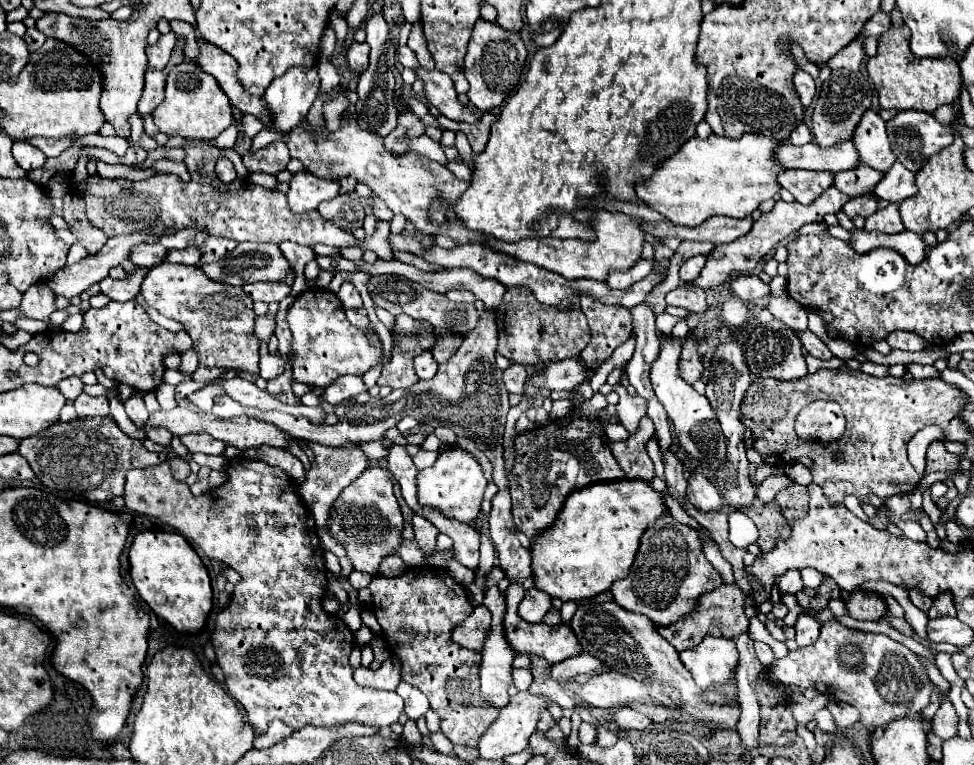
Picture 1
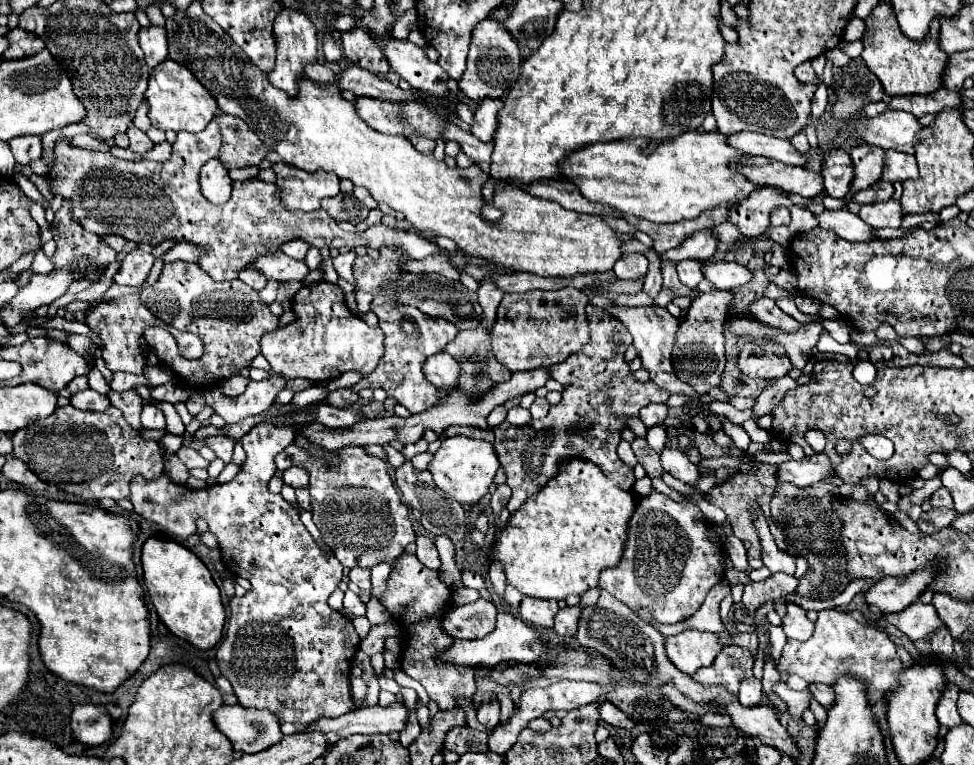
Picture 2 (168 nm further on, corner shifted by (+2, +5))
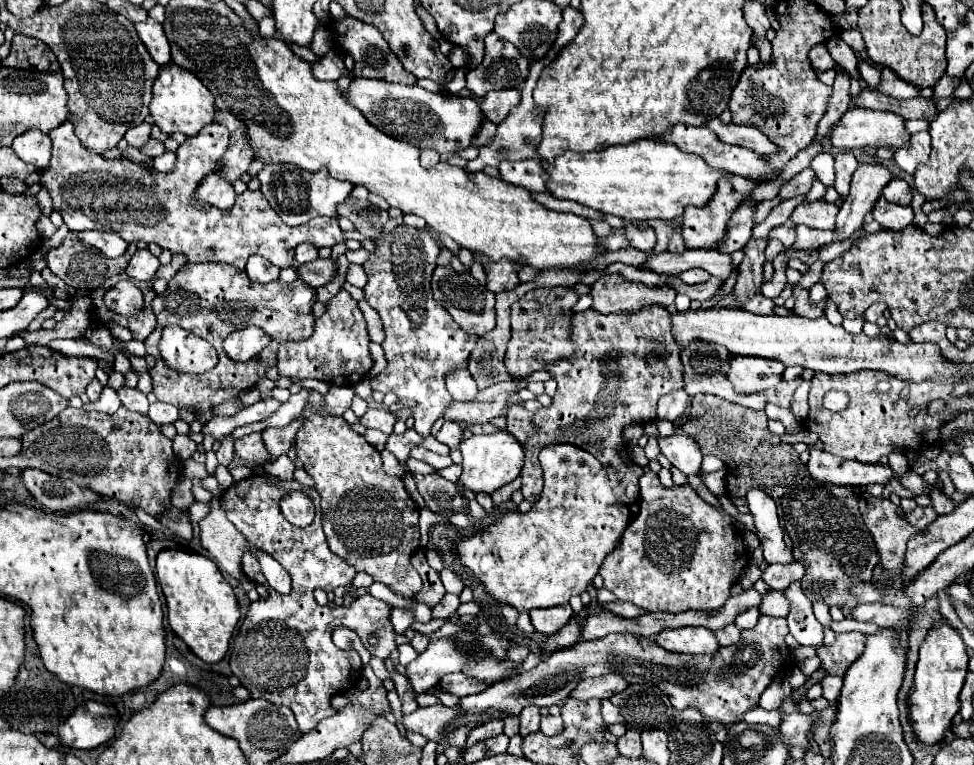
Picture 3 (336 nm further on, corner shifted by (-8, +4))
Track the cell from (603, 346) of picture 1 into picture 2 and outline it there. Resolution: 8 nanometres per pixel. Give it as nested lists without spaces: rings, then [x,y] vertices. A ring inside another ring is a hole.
[[[587,304],[587,318],[591,328],[591,340],[583,346],[581,352],[571,354],[565,362],[551,366],[551,374],[565,386],[561,402],[549,410],[543,420],[533,420],[527,426],[511,426],[503,422],[495,426],[495,452],[501,460],[501,466],[507,474],[507,484],[513,490],[513,496],[507,504],[509,512],[517,512],[525,500],[549,478],[557,476],[563,462],[573,458],[589,460],[597,468],[601,468],[607,478],[615,480],[621,488],[631,490],[635,484],[633,468],[625,466],[617,456],[617,444],[621,440],[619,430],[623,422],[615,416],[639,416],[639,410],[651,402],[665,402],[669,394],[655,386],[653,382],[637,382],[631,378],[631,370],[627,370],[621,354],[631,344],[629,330],[617,318],[607,314],[603,308]]]

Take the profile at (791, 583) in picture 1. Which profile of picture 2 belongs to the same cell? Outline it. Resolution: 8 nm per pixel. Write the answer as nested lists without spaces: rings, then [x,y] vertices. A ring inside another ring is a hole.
[[[755,510],[755,526],[761,534],[761,544],[763,544],[763,564],[771,570],[771,572],[785,572],[785,574],[795,574],[795,556],[789,556],[789,554],[783,554],[771,534],[769,534],[769,526],[765,522],[765,518],[761,516],[761,510]]]

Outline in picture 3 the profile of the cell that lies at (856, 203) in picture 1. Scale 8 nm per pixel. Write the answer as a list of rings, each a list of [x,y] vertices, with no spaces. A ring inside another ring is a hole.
[[[891,179],[885,189],[883,189],[883,197],[889,203],[897,203],[897,205],[911,205],[913,199],[913,189],[909,187],[907,181],[903,179]]]

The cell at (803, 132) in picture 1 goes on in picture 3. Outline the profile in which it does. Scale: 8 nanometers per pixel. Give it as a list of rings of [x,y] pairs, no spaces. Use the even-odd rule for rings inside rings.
[[[819,153],[819,155],[811,161],[811,167],[815,167],[817,179],[819,179],[825,187],[831,187],[834,185],[834,158],[831,157],[829,153]]]

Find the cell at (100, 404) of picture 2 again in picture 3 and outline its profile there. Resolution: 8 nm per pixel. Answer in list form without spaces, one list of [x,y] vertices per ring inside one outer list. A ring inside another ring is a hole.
[[[105,387],[105,389],[103,389],[99,401],[83,405],[83,409],[89,409],[89,411],[95,409],[95,411],[103,411],[103,413],[109,413],[109,415],[115,413],[119,407],[121,407],[121,399],[117,397],[117,391],[111,389],[111,387]]]

